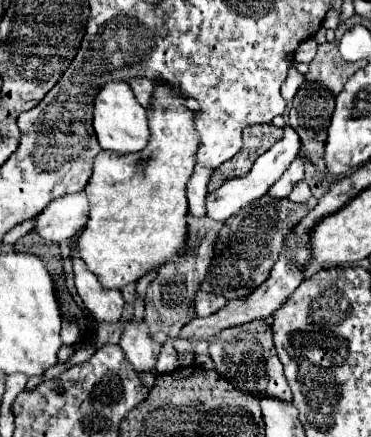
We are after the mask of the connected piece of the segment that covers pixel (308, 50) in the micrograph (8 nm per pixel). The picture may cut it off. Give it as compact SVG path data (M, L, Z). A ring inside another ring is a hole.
M308 39L306 43L302 43L296 49L296 57L294 59L300 61L300 63L310 63L314 59L314 55L316 55L316 47L318 47L318 43L314 39Z

